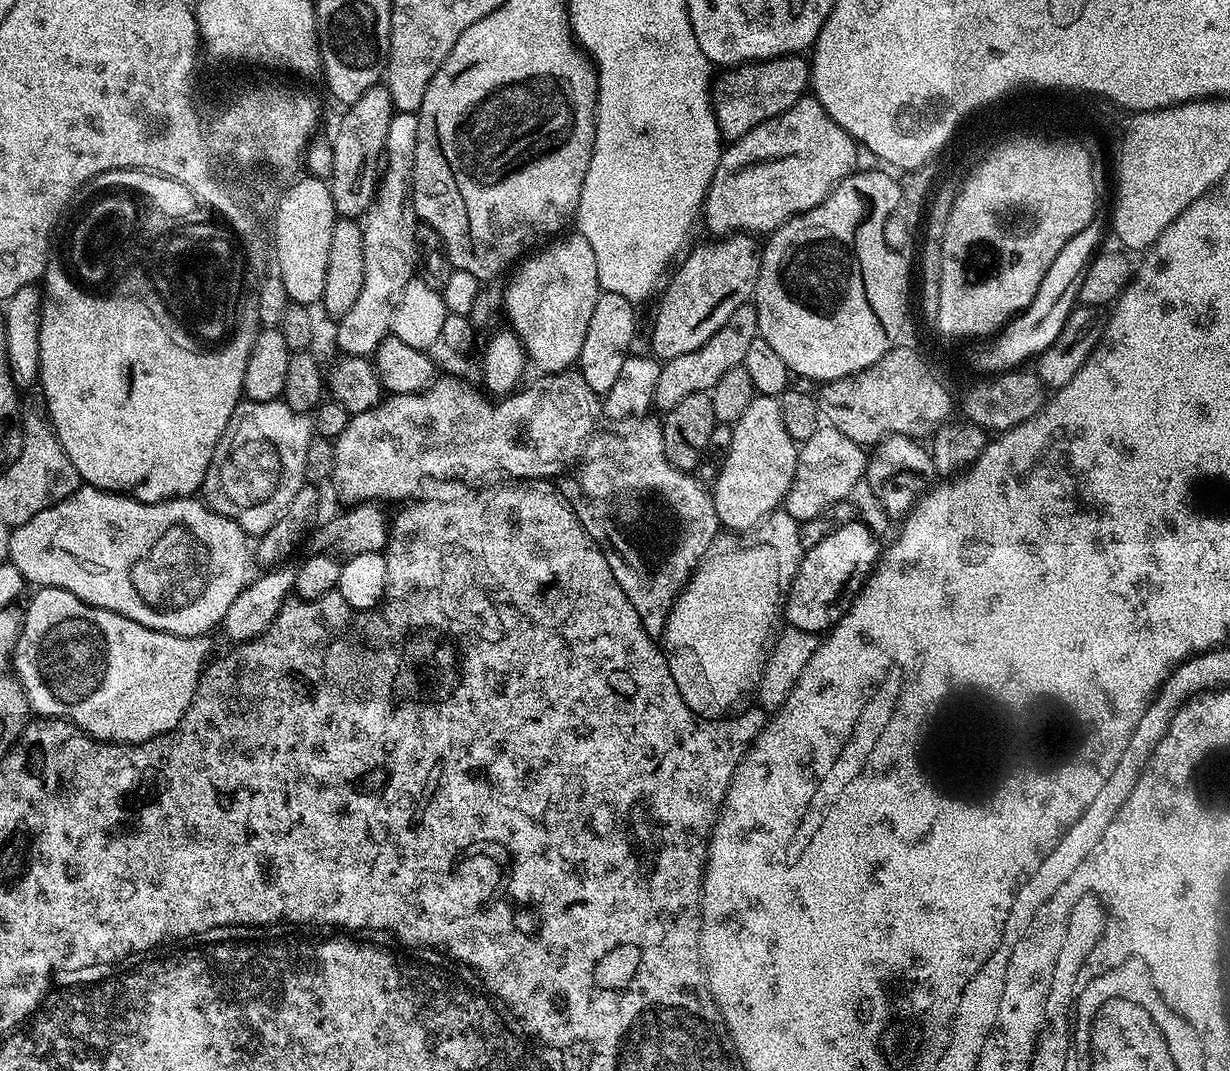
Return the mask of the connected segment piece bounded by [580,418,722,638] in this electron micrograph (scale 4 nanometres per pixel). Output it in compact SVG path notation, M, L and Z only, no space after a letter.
M641 419L633 428L625 430L625 436L608 432L604 436L595 435L589 443L592 446L592 458L582 458L602 464L602 478L610 480L610 490L600 490L600 496L608 500L598 500L596 504L586 504L580 525L590 534L590 538L607 556L608 565L618 582L618 586L630 598L642 626L653 638L663 637L664 627L668 621L668 611L680 595L684 585L692 576L692 571L699 566L701 558L721 531L722 525L714 510L711 491L696 479L691 471L676 469L667 460L663 446L661 421Z

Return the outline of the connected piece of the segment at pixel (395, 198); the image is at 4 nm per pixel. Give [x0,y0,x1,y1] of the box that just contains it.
[336,112,418,358]

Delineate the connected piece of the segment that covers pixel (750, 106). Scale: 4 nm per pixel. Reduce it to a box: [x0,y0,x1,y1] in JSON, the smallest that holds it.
[710,54,810,142]

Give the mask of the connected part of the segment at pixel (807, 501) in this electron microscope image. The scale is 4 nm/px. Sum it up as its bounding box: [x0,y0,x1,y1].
[783,426,866,522]

